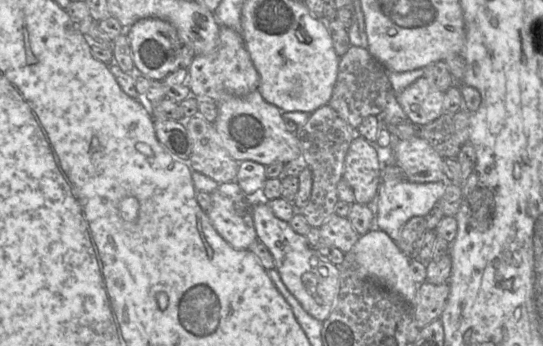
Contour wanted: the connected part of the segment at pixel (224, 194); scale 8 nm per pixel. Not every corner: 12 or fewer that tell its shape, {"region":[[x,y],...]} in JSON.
{"region":[[236,181],[219,184],[206,214],[231,246],[257,240],[253,200]]}

